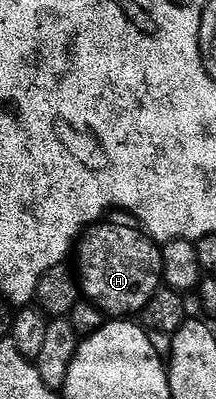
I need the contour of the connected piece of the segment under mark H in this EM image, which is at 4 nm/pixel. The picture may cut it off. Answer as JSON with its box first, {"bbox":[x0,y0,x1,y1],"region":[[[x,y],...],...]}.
{"bbox":[74,224,164,320],"region":[[[97,224],[84,231],[74,250],[74,273],[80,284],[80,293],[105,315],[116,320],[128,320],[139,315],[150,304],[154,292],[161,289],[164,276],[164,255],[161,247],[148,237],[143,229],[132,226],[104,226]]]}

